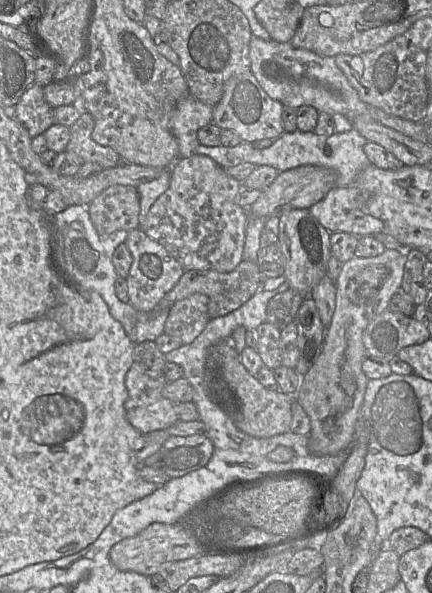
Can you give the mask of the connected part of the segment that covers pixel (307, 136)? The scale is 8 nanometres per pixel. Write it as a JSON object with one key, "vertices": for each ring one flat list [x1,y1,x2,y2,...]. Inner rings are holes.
{"vertices":[[354,128,344,133,334,133,331,136,321,136,313,131,284,132,276,138,271,146,264,149,256,149,251,143,242,142,234,147,203,146,196,148,196,154,206,155,214,160,222,168,230,168,242,163,252,163,255,166,271,166,283,172,304,165,314,165,333,170,336,175,336,186,345,187,354,185,359,173,369,167,371,162,364,152,364,146,368,141]]}

